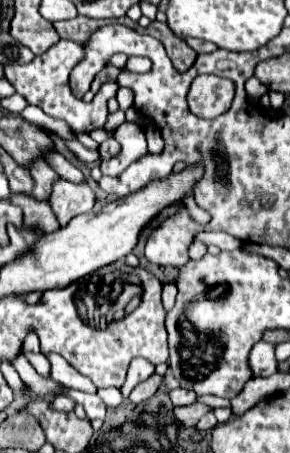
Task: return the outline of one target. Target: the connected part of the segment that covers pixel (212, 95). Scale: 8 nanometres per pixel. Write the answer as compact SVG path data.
M200 75L192 81L188 107L202 119L214 119L232 105L234 83L218 75Z

